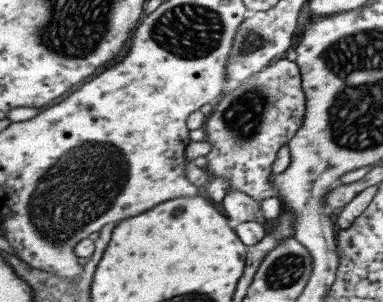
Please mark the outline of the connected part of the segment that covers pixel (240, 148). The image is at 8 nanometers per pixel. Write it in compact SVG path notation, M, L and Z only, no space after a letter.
M283 56L270 62L264 69L252 74L236 88L229 89L226 95L212 105L212 111L206 116L203 128L206 132L205 141L210 144L210 151L205 155L206 164L203 167L212 178L224 178L226 192L238 190L248 194L252 200L260 203L264 198L278 197L278 189L271 182L273 176L270 166L276 158L276 152L286 145L300 128L304 119L304 104L306 104L301 89L301 74L295 62L288 61Z

